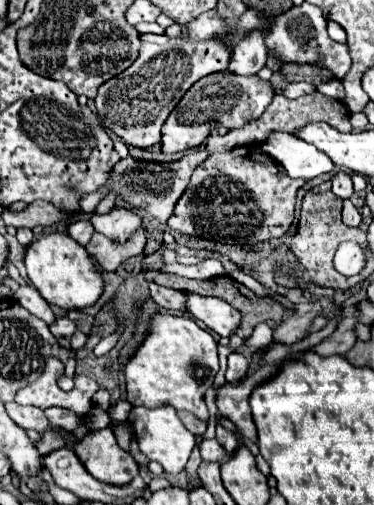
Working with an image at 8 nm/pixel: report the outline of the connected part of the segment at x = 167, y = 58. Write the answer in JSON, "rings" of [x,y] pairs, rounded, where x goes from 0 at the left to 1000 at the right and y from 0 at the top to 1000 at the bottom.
{"rings":[[[492,63],[476,75],[455,75],[444,87],[380,83],[369,115],[299,158],[283,158],[262,174],[262,190],[251,194],[262,238],[278,253],[299,257],[332,281],[364,293],[406,293],[428,281],[428,253],[444,242],[449,226],[476,206],[476,194],[497,186],[497,178],[567,143],[594,143],[610,135],[620,111],[620,95],[594,83],[583,71],[551,79],[503,75]]]}

